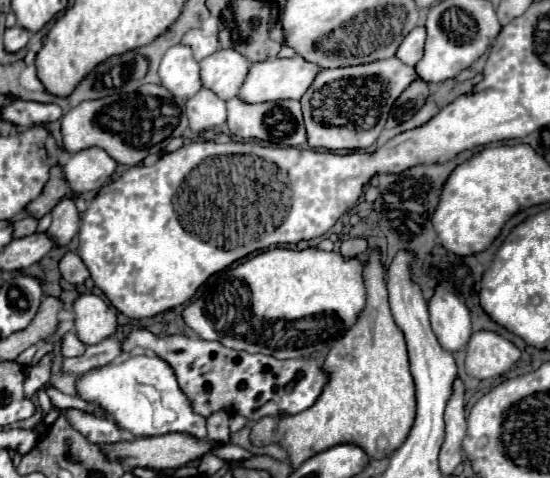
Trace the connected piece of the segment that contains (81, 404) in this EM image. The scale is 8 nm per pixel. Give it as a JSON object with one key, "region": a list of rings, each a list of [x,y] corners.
{"region":[[[53,385],[46,390],[52,404],[59,409],[76,408],[89,412],[100,418],[107,418],[106,413],[95,402],[82,400],[78,395],[66,395],[57,390]]]}

